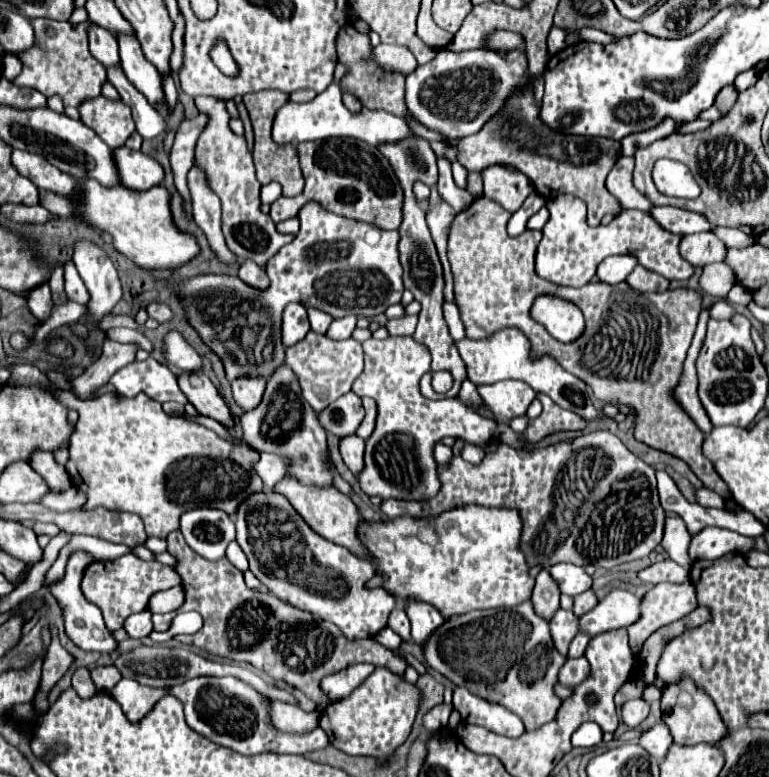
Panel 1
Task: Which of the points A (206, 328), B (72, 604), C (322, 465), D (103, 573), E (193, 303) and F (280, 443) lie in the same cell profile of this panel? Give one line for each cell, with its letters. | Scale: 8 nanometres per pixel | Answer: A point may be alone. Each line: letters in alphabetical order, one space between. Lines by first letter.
A E
B
C F
D

